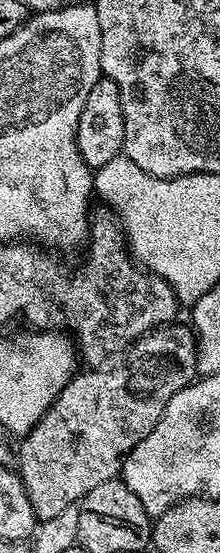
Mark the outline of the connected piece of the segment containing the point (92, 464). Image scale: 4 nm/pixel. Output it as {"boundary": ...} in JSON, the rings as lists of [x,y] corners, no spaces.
{"boundary":[[[177,325],[158,326],[138,338],[124,351],[118,366],[109,364],[104,368],[85,368],[74,374],[63,392],[59,392],[43,420],[39,420],[32,432],[20,439],[16,447],[16,469],[27,488],[29,503],[37,519],[46,522],[51,520],[51,516],[59,516],[59,512],[66,508],[77,506],[81,498],[91,492],[91,488],[118,477],[125,455],[131,453],[135,444],[139,444],[139,440],[143,440],[151,428],[155,428],[171,396],[187,388],[198,377],[197,339],[188,325]]]}

